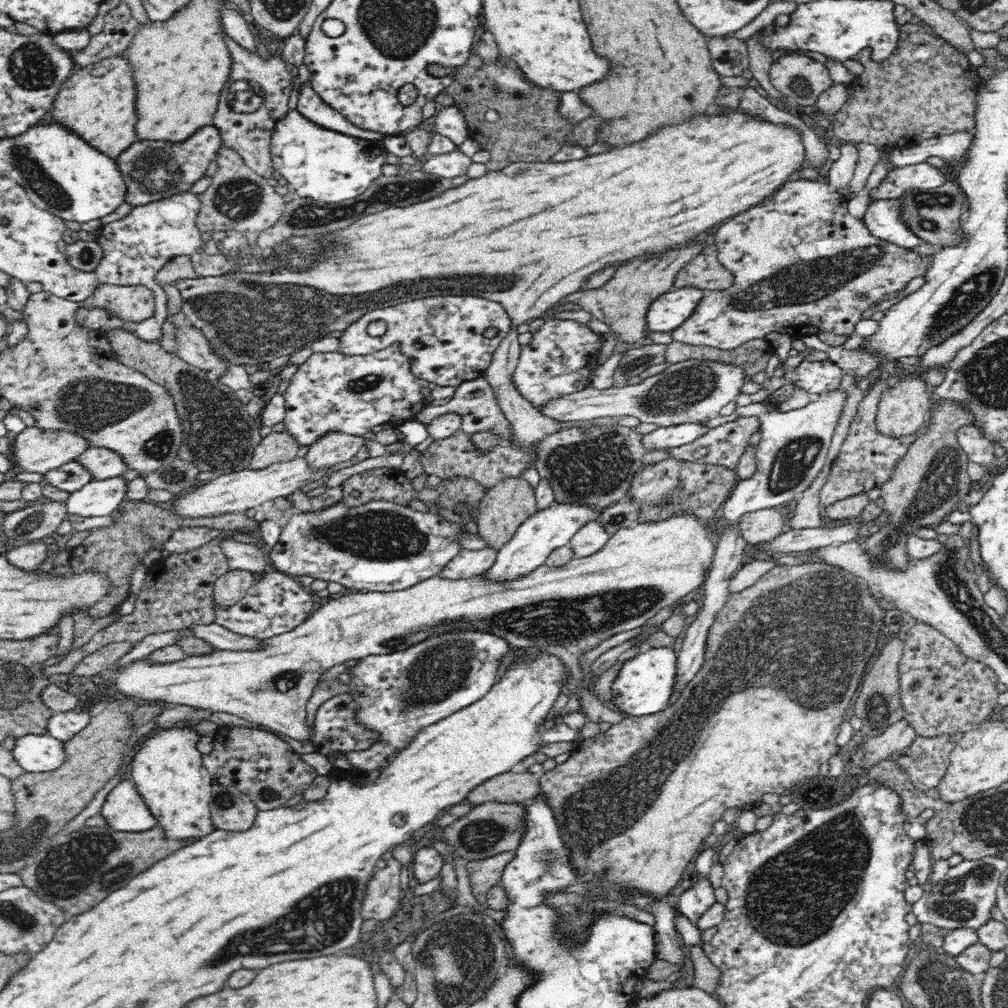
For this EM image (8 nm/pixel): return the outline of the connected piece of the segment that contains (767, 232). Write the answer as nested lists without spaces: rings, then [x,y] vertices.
[[[825,177],[820,179],[800,179],[794,178],[784,183],[779,190],[771,197],[763,200],[760,204],[750,208],[746,212],[741,212],[739,215],[733,216],[731,219],[724,221],[720,228],[714,234],[714,244],[716,247],[716,256],[722,266],[733,275],[733,286],[727,290],[705,292],[705,296],[700,300],[698,307],[676,330],[672,330],[671,336],[673,341],[686,343],[690,345],[714,346],[714,348],[722,348],[722,350],[732,350],[742,346],[744,342],[756,340],[756,338],[766,339],[770,332],[780,332],[786,334],[793,340],[800,340],[804,336],[811,334],[820,335],[821,333],[830,333],[836,336],[850,336],[856,334],[855,326],[862,320],[862,312],[865,312],[873,303],[882,301],[882,296],[898,292],[898,290],[906,289],[909,282],[918,276],[925,277],[928,268],[932,265],[932,257],[920,256],[915,248],[904,248],[899,244],[884,241],[877,236],[874,236],[869,228],[863,223],[863,220],[858,220],[852,216],[847,210],[847,200],[844,196],[833,190],[827,184]]]

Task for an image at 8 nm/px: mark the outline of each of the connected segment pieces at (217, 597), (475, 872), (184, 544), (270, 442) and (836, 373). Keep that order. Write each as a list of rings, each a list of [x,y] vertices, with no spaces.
[[[229,570],[216,579],[212,594],[214,610],[234,606],[246,596],[248,589],[254,584],[254,575],[244,570]]]
[[[509,850],[498,853],[496,856],[468,861],[465,869],[469,873],[473,896],[476,898],[480,898],[480,894],[486,896],[490,888],[501,885],[506,865],[515,856],[515,850]]]
[[[180,526],[172,530],[170,538],[162,544],[162,548],[184,554],[184,552],[203,546],[217,538],[220,532],[220,529],[207,526]]]
[[[272,431],[260,441],[258,446],[255,446],[254,456],[248,468],[256,470],[266,468],[272,463],[292,460],[299,447],[300,444],[289,432]]]
[[[830,359],[823,361],[802,361],[797,367],[785,371],[786,382],[799,386],[806,392],[820,396],[838,388],[845,370]]]

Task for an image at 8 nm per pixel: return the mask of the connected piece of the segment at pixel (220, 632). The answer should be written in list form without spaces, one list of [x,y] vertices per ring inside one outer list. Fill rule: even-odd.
[[[216,622],[206,625],[191,625],[190,627],[194,637],[203,638],[218,650],[255,651],[265,647],[264,638],[238,634]]]

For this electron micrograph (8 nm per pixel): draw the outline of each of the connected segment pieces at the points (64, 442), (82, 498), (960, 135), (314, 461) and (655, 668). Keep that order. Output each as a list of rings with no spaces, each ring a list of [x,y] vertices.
[[[37,426],[26,427],[24,431],[13,435],[13,452],[10,454],[15,465],[23,472],[37,472],[44,475],[60,465],[68,464],[77,460],[90,447],[89,442],[80,436],[78,432],[69,430],[54,430],[38,428]]]
[[[122,476],[104,480],[92,479],[80,490],[70,493],[66,500],[67,512],[85,517],[111,515],[127,500],[129,482]]]
[[[975,127],[970,130],[956,130],[952,134],[932,137],[917,145],[904,149],[887,149],[888,160],[894,167],[903,167],[926,161],[930,157],[946,158],[962,164],[975,137]]]
[[[332,430],[326,434],[320,434],[318,440],[314,440],[308,447],[305,459],[314,468],[333,466],[338,462],[346,462],[358,454],[358,450],[364,446],[364,437],[354,436]]]
[[[672,646],[643,649],[641,653],[628,659],[619,670],[611,685],[611,702],[617,710],[632,717],[656,714],[668,708],[672,695],[677,691],[677,658]]]

